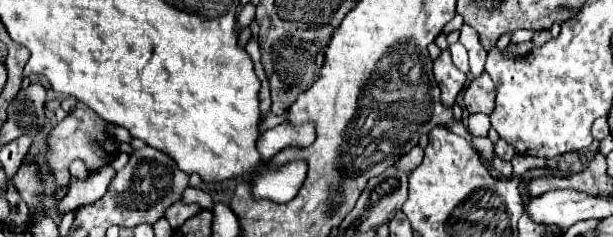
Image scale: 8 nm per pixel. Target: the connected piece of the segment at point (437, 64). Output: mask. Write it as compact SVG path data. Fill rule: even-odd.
M442 51L442 55L434 61L434 79L440 87L440 103L444 107L452 107L466 83L466 73L454 67L450 51Z

